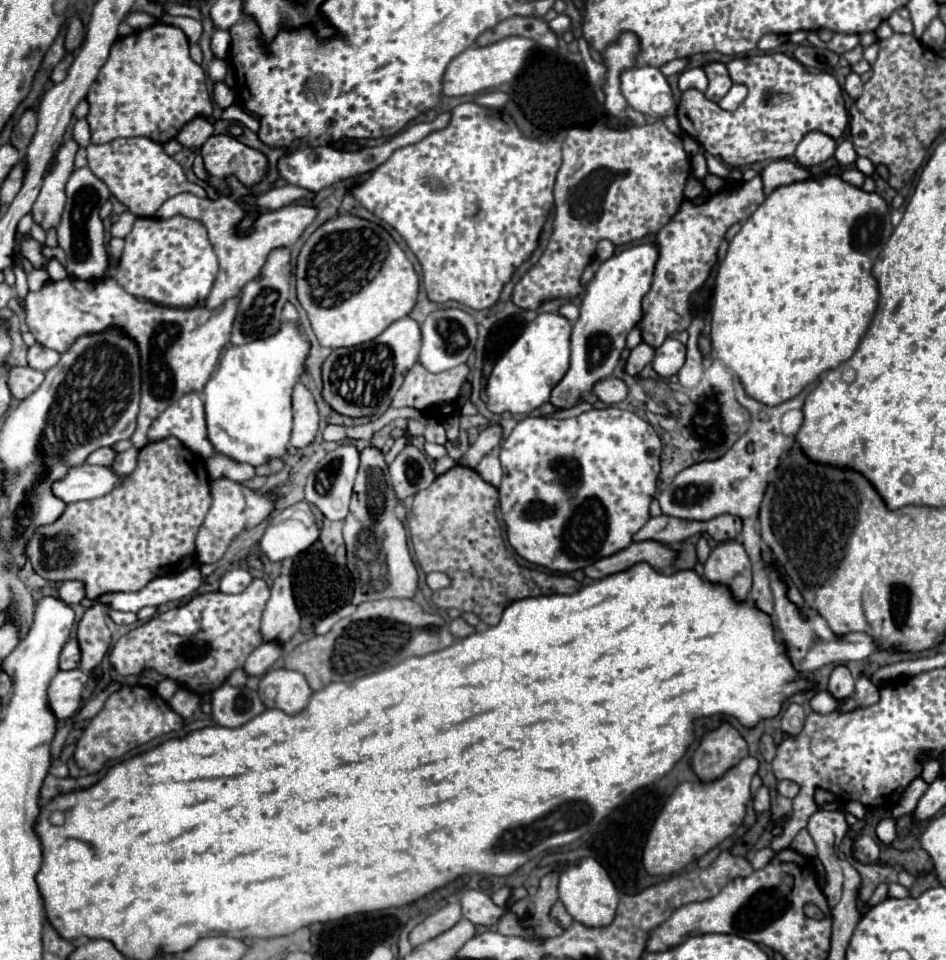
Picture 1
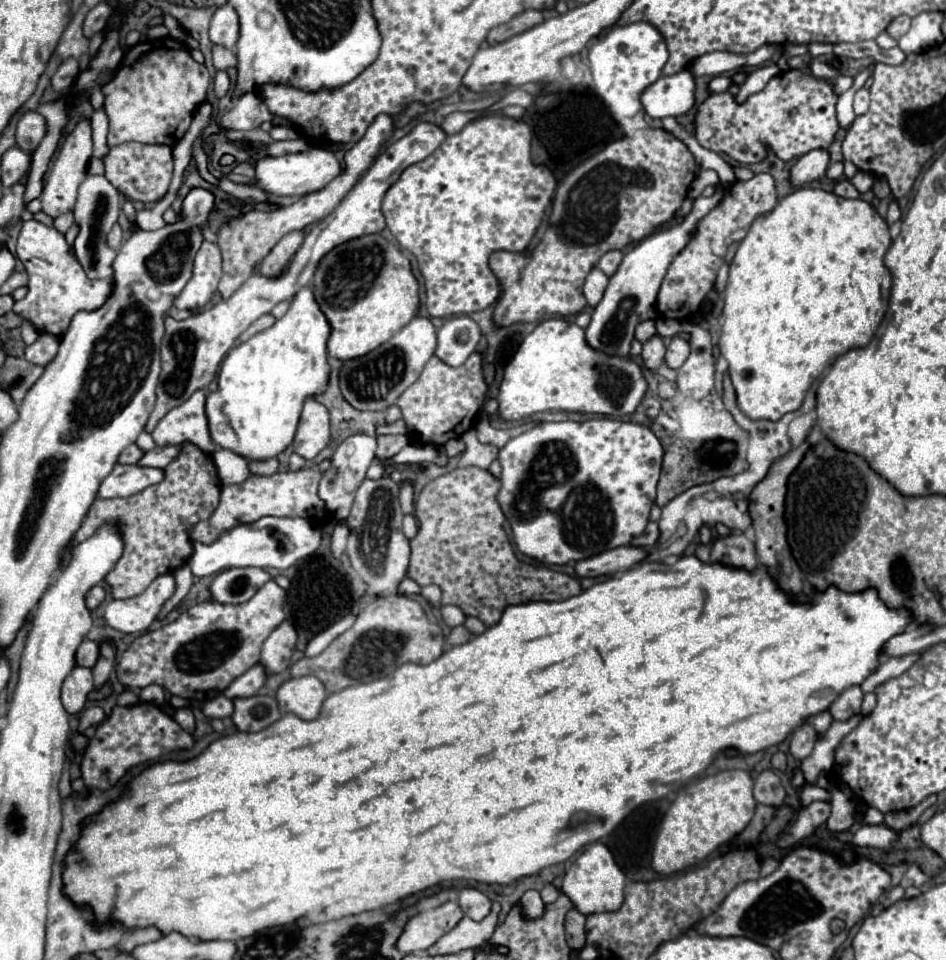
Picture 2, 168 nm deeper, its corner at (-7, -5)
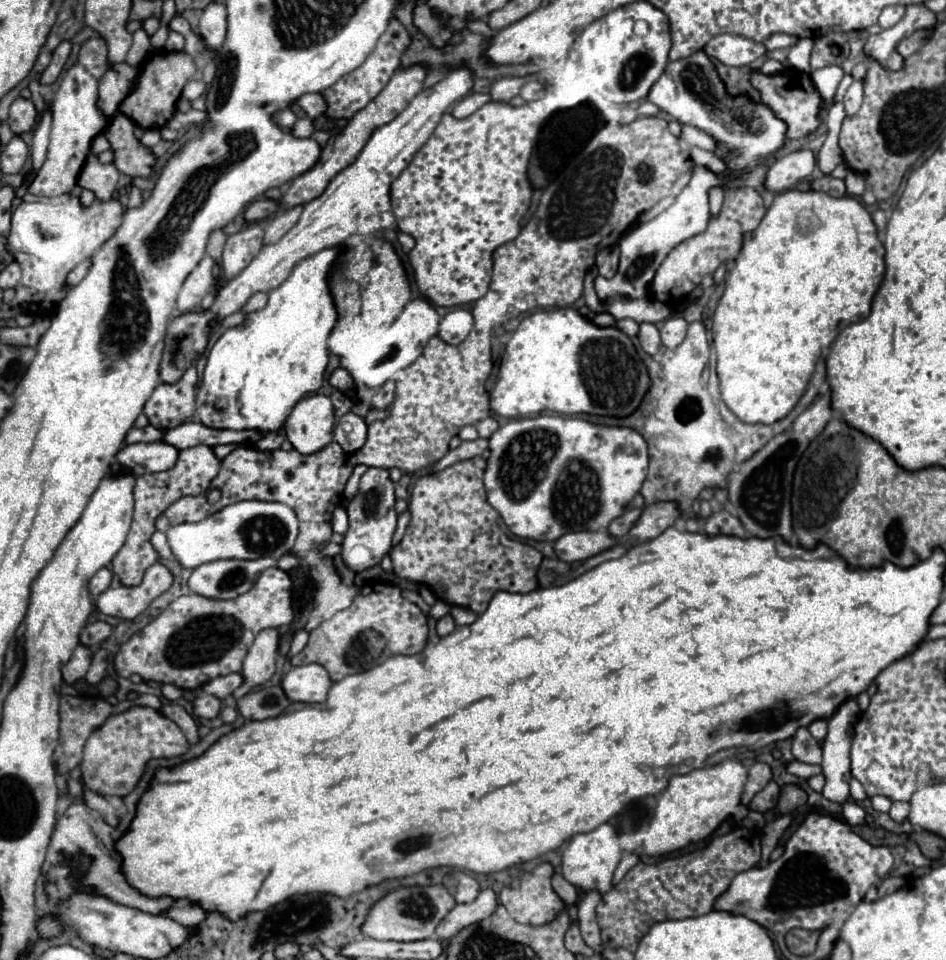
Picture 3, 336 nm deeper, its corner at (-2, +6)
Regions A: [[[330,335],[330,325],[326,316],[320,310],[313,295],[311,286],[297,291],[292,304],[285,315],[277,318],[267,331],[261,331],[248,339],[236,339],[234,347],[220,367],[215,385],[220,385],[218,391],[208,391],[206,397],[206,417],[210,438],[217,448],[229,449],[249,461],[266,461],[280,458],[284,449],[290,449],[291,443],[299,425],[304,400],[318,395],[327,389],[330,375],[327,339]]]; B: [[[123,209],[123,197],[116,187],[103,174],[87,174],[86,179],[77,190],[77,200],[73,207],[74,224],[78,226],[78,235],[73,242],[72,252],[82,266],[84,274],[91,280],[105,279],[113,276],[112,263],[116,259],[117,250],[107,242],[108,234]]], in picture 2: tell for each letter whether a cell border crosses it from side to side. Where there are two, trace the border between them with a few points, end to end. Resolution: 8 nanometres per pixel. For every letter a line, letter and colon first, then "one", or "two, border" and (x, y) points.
A: one
B: one

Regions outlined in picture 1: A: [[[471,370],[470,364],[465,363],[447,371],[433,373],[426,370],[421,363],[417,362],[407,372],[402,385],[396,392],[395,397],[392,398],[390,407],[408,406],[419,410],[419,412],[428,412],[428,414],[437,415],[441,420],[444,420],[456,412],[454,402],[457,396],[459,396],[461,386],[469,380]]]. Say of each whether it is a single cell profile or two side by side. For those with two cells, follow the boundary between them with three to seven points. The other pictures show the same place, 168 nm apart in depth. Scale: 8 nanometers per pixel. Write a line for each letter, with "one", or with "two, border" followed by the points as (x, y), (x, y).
A: one

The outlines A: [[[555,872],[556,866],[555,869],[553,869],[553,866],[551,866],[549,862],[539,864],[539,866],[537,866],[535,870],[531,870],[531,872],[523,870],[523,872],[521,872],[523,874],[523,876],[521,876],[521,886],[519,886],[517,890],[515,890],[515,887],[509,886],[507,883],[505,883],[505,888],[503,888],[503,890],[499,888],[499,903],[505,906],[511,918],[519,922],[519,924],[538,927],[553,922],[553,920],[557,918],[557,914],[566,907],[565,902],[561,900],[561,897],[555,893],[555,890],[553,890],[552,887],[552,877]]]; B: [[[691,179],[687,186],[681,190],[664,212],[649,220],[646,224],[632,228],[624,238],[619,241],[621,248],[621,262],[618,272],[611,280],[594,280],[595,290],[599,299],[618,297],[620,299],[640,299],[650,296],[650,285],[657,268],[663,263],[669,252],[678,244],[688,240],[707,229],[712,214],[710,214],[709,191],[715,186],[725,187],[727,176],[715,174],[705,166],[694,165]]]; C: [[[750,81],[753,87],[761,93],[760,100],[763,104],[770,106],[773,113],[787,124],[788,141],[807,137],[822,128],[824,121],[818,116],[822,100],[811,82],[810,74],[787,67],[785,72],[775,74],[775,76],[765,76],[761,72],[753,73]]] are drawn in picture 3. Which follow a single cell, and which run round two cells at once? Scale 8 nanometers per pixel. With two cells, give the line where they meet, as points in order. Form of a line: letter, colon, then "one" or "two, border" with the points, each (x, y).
A: one
B: one
C: one

